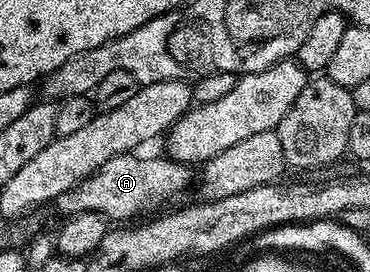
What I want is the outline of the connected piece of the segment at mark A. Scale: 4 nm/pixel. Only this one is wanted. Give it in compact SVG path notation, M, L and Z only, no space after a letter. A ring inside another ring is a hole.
M138 153L118 154L113 160L105 160L101 168L84 178L79 185L57 200L57 207L63 216L76 214L97 214L112 223L123 224L142 210L151 210L187 190L191 182L192 167L170 157L138 158ZM129 218L129 219L126 219Z

